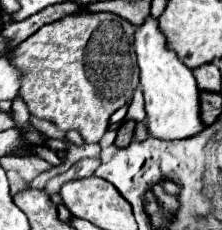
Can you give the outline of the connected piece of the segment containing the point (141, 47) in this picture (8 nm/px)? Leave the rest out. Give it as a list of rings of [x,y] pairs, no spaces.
[[[148,16],[136,30],[134,50],[140,68],[140,86],[146,100],[148,134],[158,140],[184,140],[200,134],[204,124],[200,118],[200,92],[194,74],[174,58],[172,50],[166,50],[166,38],[162,38],[156,18]]]

